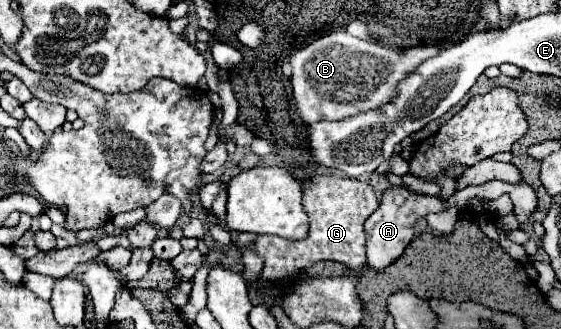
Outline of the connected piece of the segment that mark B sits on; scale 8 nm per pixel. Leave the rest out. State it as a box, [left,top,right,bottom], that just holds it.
[290,30,440,124]

